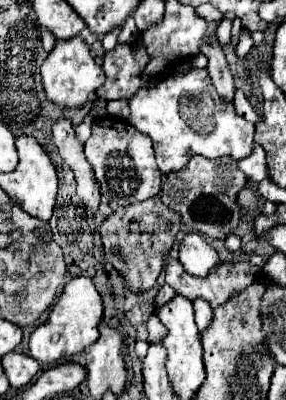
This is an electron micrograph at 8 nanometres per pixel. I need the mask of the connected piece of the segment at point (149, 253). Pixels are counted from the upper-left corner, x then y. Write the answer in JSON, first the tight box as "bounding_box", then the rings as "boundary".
{"bounding_box":[100,197,178,293],"boundary":[[[160,197],[130,203],[104,219],[100,225],[100,235],[106,261],[124,277],[130,293],[144,293],[156,285],[156,279],[164,267],[164,259],[170,253],[178,231],[178,213],[170,211]]]}

